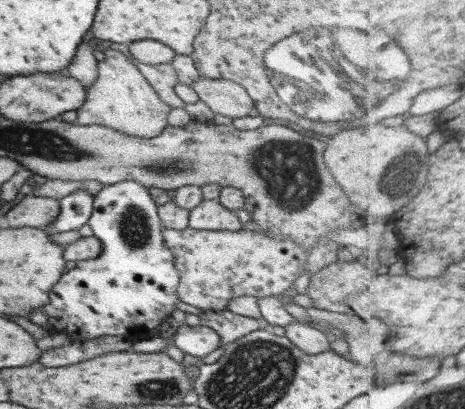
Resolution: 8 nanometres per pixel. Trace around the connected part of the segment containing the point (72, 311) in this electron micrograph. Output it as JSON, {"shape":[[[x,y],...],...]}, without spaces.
{"shape":[[[135,180],[104,185],[94,197],[93,211],[87,224],[102,243],[100,256],[76,262],[77,265],[64,273],[52,287],[48,304],[36,309],[27,318],[36,322],[36,326],[67,333],[73,340],[80,341],[102,335],[120,335],[134,339],[156,336],[162,322],[176,310],[175,304],[180,301],[177,295],[179,275],[173,263],[174,255],[164,244],[164,226],[149,188]]]}

